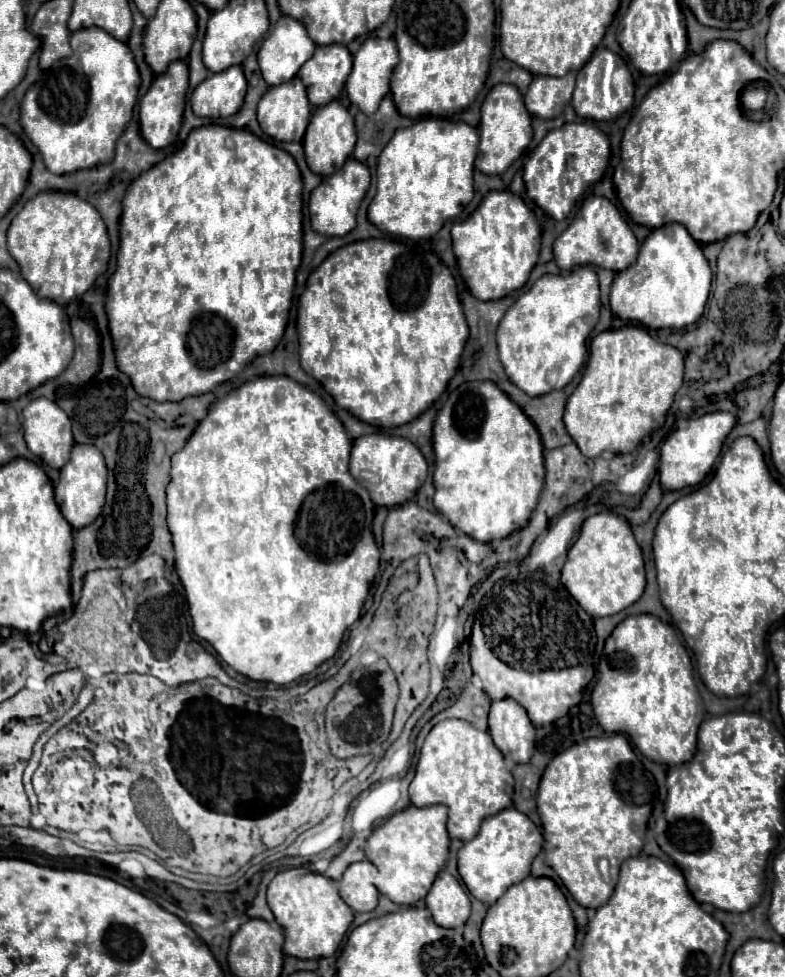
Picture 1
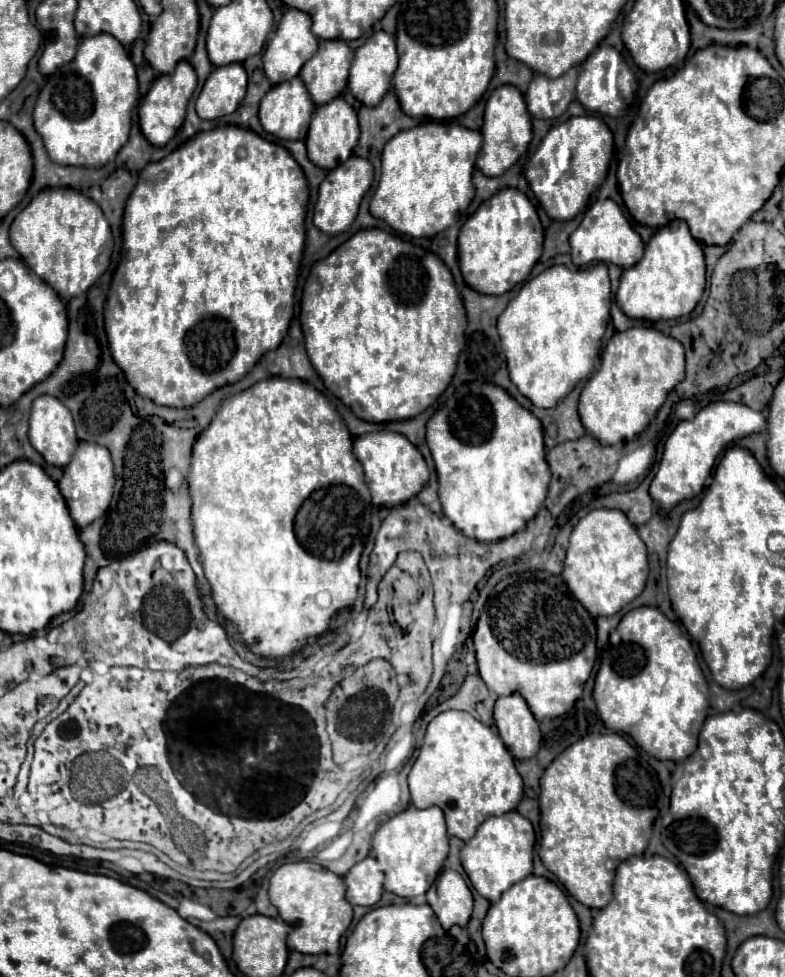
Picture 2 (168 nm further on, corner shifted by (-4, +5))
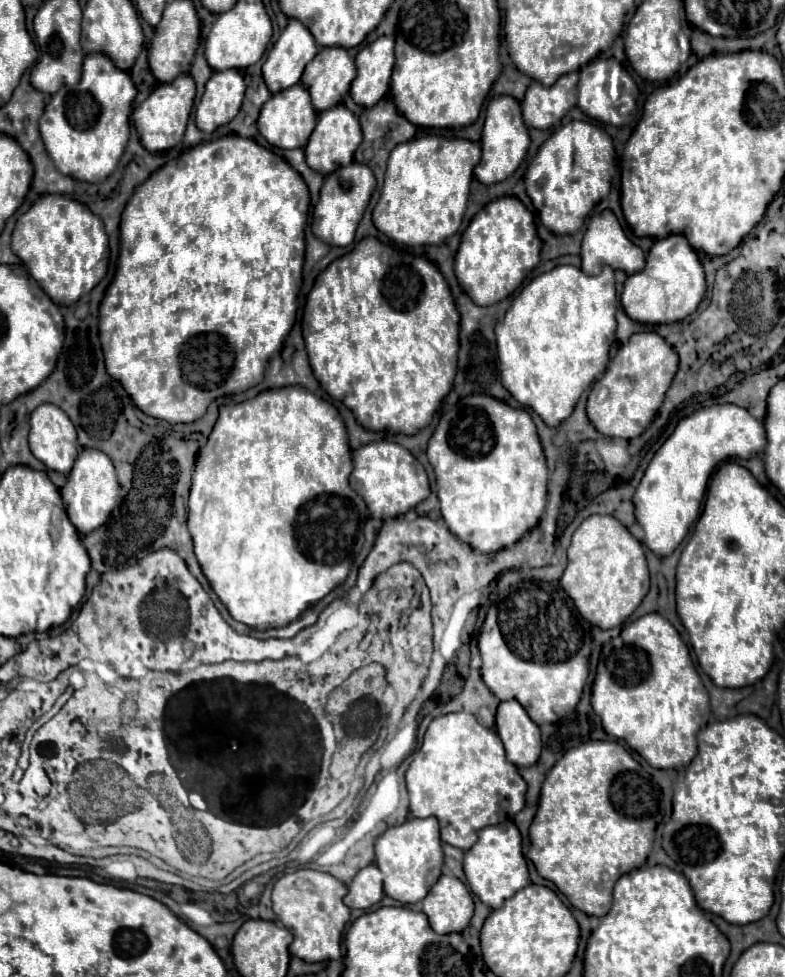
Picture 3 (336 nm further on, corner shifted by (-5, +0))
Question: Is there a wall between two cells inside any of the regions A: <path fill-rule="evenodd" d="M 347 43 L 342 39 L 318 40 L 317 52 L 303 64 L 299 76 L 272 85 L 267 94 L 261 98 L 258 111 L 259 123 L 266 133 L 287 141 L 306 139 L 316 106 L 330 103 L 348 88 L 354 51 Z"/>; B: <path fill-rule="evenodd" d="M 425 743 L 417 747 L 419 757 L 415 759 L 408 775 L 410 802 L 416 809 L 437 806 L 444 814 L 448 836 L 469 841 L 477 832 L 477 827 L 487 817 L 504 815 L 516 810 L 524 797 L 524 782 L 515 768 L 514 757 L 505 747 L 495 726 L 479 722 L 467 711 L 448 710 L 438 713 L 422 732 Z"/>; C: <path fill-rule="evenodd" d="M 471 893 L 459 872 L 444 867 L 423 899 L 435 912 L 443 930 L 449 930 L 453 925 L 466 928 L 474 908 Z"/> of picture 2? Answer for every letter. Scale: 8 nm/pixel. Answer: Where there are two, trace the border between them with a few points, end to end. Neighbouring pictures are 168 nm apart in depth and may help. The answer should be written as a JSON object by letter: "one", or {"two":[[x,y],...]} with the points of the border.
{"A":{"two":[[299,76],[308,95],[316,105]]},"B":"one","C":"one"}

